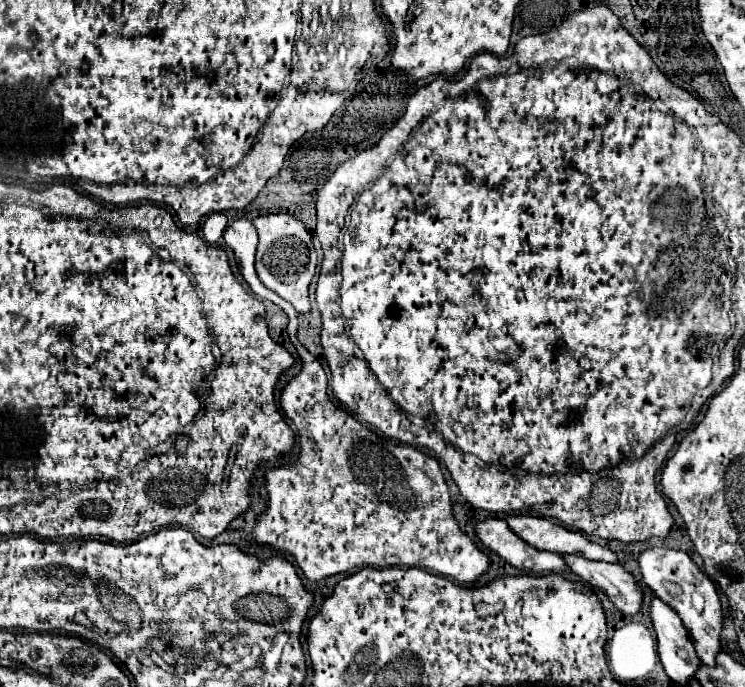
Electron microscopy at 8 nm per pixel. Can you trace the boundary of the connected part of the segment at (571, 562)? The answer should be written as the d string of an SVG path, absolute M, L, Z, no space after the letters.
M566 556L566 562L574 574L584 578L590 586L602 590L622 614L634 616L640 612L644 592L638 580L620 564L596 562L584 556Z

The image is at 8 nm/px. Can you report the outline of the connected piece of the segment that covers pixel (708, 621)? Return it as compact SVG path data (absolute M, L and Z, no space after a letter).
M648 548L640 554L640 570L644 584L652 588L656 596L682 618L698 656L706 666L716 666L716 656L722 650L720 646L720 632L724 628L724 614L720 606L720 598L716 592L714 582L692 562L692 558L686 552L680 550L668 550L668 548Z

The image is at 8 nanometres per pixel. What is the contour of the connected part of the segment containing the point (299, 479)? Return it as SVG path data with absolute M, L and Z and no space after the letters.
M246 218L230 222L230 226L224 230L224 242L234 252L234 258L240 266L240 274L244 276L252 292L262 300L270 300L278 304L286 312L288 316L286 332L302 362L302 370L282 388L280 394L280 406L296 426L300 452L296 460L276 466L264 474L268 506L258 516L256 526L252 530L254 542L260 548L272 548L276 552L292 554L308 580L322 580L364 566L372 566L372 568L416 566L416 568L426 568L434 574L454 578L460 584L474 584L482 574L488 572L490 562L488 556L476 546L476 542L470 536L466 536L466 532L458 526L452 514L450 492L444 482L438 460L430 458L428 454L412 446L378 436L376 432L354 420L346 410L330 402L326 392L328 380L322 364L296 338L296 330L298 330L296 310L292 310L292 306L288 306L288 302L284 302L276 292L268 290L256 276L254 254L256 254L258 234L254 224Z

